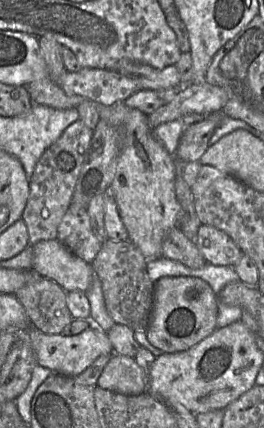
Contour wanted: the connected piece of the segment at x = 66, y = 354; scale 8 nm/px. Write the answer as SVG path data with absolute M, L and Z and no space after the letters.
M89 316L83 319L90 323L90 328L72 336L63 336L62 334L52 335L44 334L34 328L25 331L25 337L20 337L17 342L29 341L35 351L37 364L49 368L53 373L64 376L77 377L86 368L88 368L99 356L113 355L112 344L105 331L98 328L99 323Z

